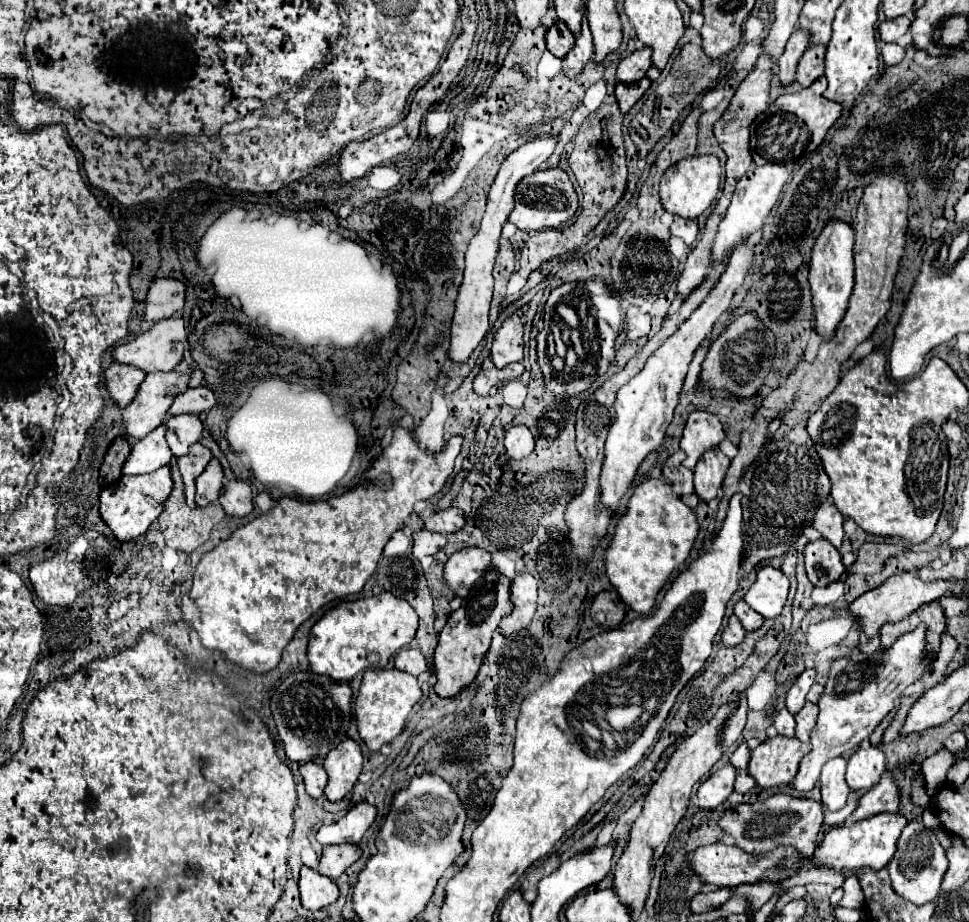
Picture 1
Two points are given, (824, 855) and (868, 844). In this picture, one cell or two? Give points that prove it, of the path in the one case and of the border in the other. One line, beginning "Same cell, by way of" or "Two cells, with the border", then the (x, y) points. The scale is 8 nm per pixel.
Same cell, by way of (843, 855)

